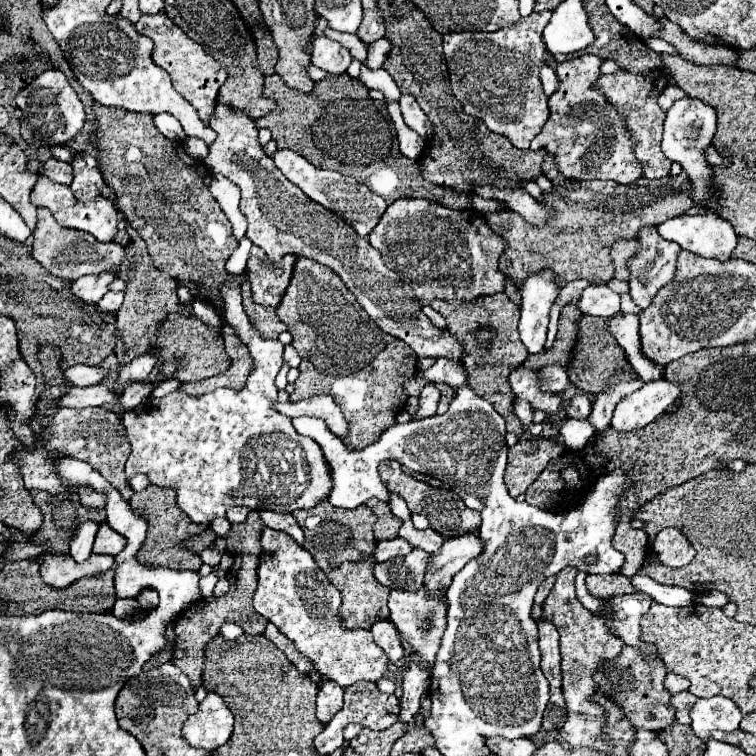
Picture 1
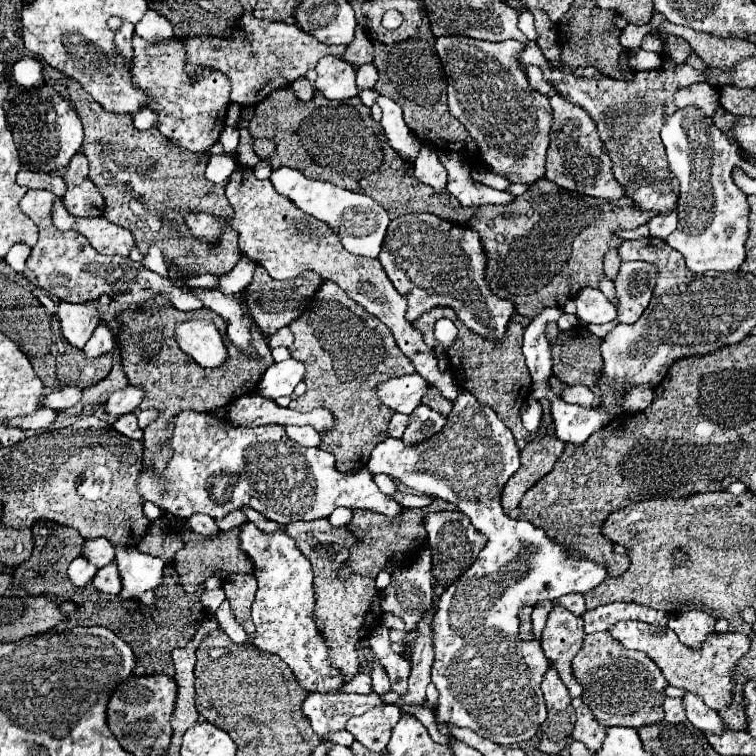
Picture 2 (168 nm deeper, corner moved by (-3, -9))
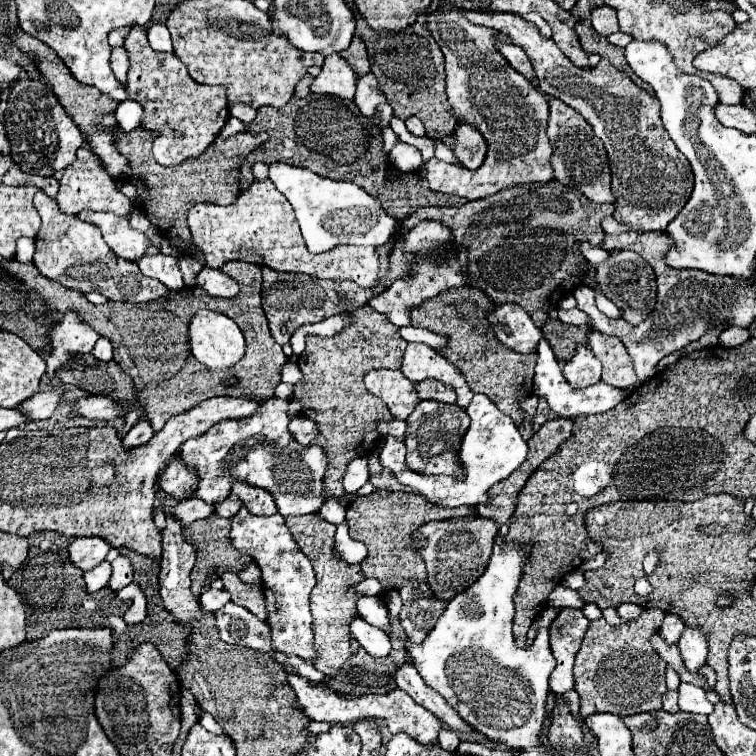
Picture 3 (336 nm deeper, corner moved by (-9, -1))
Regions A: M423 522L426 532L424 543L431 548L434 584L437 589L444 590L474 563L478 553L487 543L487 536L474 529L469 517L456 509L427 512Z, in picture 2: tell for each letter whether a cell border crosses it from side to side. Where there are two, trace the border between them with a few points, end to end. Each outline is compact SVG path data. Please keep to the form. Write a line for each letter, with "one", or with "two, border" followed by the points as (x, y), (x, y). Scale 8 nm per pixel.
A: one

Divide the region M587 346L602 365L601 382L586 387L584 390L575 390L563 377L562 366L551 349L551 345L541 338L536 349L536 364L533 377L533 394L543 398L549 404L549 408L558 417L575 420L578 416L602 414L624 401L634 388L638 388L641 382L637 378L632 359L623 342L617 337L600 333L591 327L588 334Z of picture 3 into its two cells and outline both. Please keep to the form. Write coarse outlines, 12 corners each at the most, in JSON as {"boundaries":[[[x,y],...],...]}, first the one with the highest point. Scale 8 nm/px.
{"boundaries":[[[591,327],[587,346],[602,365],[601,382],[640,386],[620,339]],[[541,338],[533,394],[558,417],[602,414],[630,390],[599,382],[575,390]]]}

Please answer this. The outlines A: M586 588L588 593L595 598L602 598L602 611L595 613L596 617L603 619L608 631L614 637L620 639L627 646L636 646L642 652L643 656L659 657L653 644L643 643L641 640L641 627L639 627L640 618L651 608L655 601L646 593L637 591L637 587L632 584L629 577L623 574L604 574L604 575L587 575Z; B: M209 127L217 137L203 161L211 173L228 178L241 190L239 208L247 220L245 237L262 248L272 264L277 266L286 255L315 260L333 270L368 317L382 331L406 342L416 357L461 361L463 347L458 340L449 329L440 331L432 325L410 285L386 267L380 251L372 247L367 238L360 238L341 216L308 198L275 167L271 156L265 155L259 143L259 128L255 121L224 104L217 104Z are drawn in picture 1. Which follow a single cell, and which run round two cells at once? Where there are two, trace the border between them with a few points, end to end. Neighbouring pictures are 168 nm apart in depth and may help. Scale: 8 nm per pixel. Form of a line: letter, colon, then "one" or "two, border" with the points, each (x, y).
A: two, border (637, 591), (613, 595), (603, 599)
B: one

